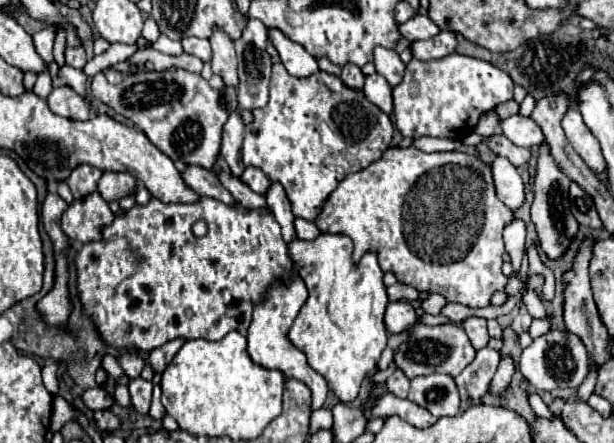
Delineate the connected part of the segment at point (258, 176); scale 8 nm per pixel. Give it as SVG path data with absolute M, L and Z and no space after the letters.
M247 167L245 173L239 177L251 191L257 191L259 195L265 195L271 181L265 179L265 173L261 169L255 169L255 167Z

